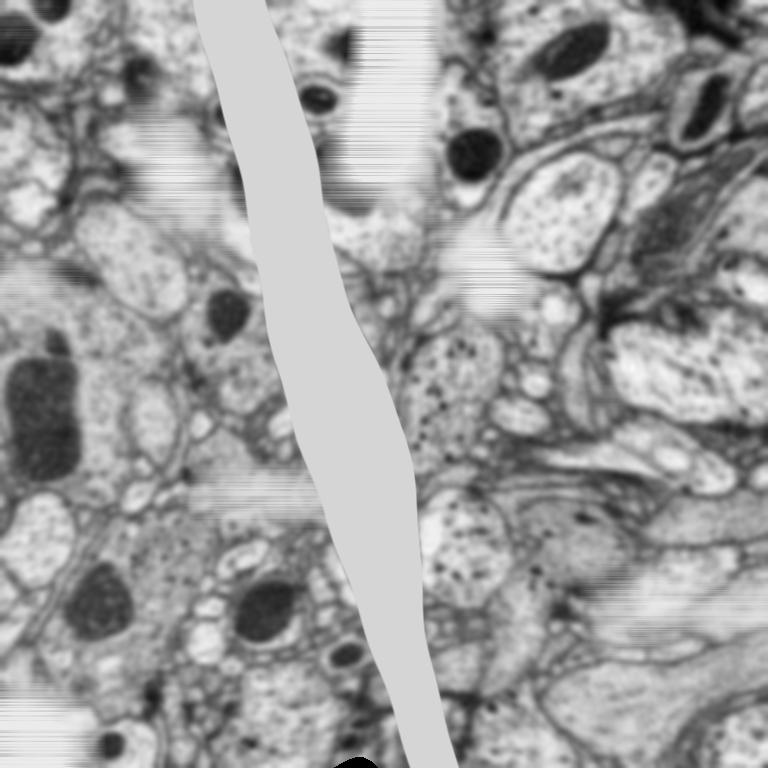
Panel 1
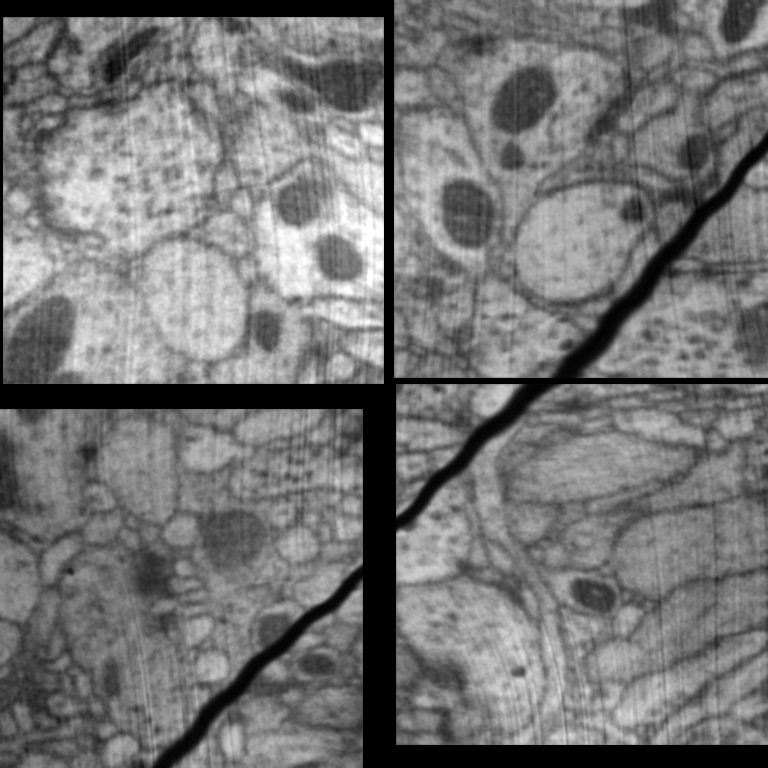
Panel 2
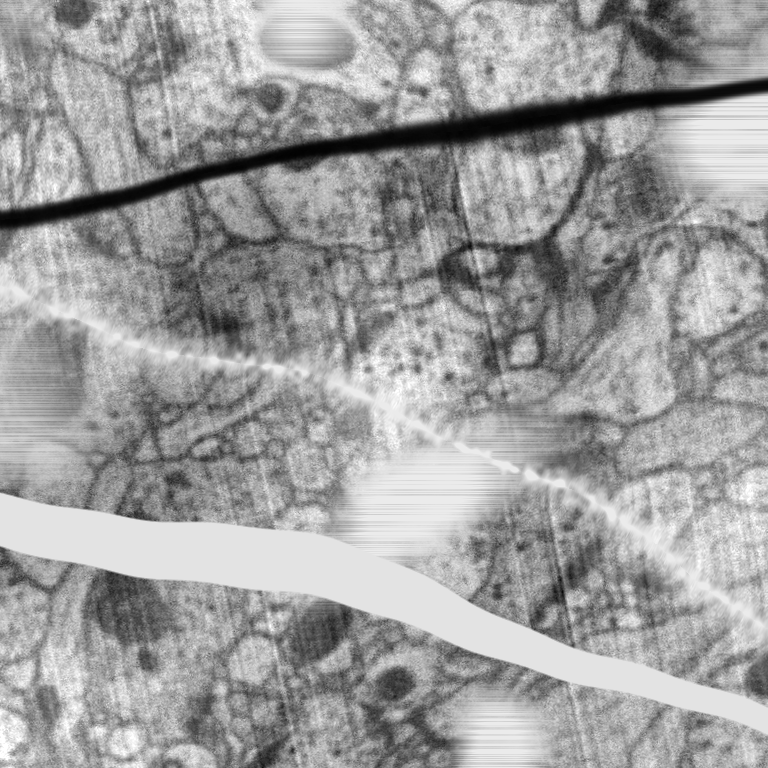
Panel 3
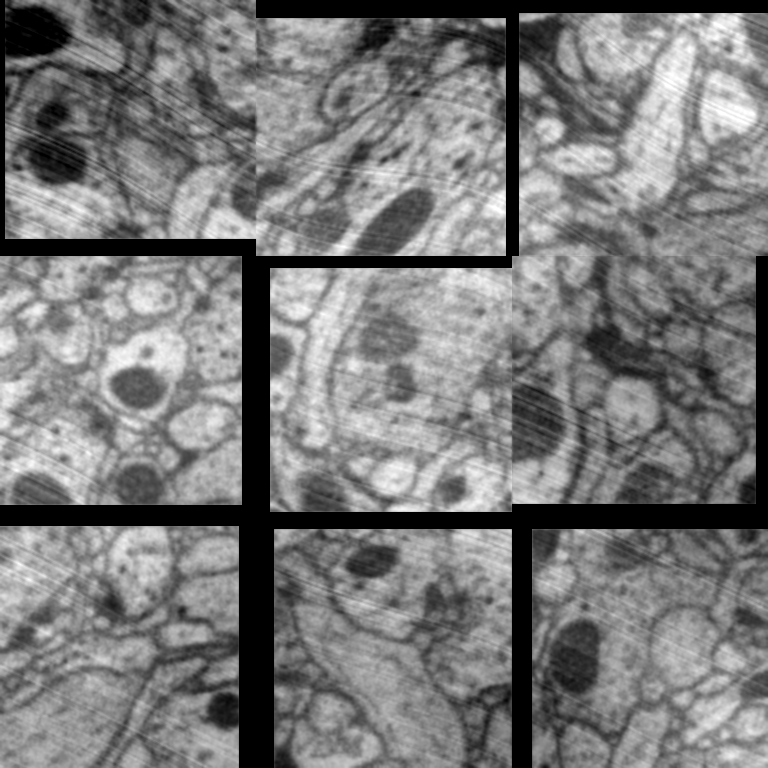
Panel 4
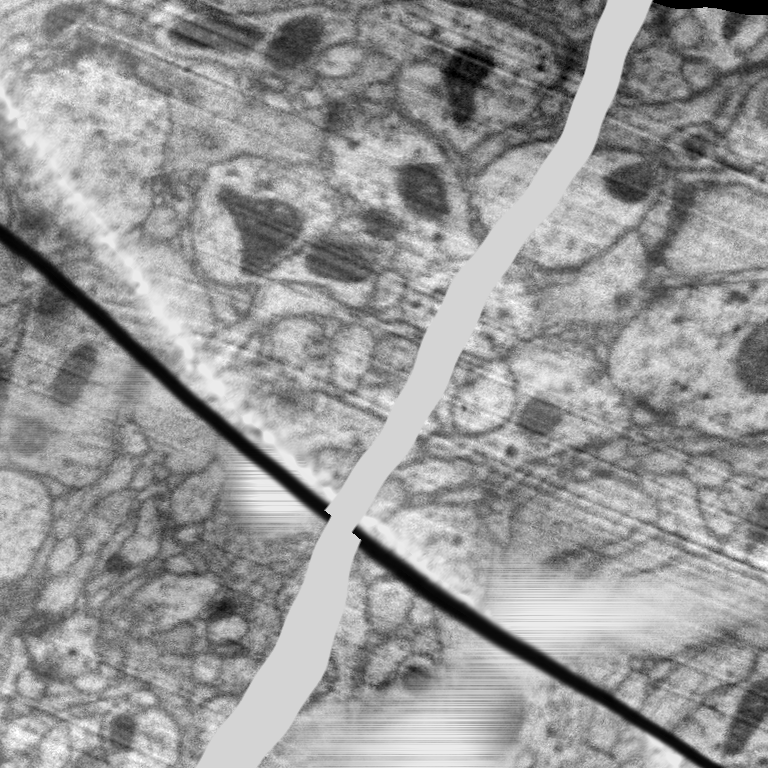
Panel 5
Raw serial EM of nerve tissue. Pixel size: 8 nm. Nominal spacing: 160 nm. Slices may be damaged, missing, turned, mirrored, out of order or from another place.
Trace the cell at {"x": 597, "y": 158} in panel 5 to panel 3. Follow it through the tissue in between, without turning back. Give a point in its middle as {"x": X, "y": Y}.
{"x": 520, "y": 175}

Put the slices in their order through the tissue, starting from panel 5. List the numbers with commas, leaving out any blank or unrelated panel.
5, 2, 1, 3, 4

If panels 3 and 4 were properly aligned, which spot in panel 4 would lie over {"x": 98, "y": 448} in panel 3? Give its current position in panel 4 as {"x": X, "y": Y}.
{"x": 612, "y": 738}

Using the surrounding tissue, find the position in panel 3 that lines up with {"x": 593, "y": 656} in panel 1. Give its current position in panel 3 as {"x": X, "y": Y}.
{"x": 578, "y": 638}

